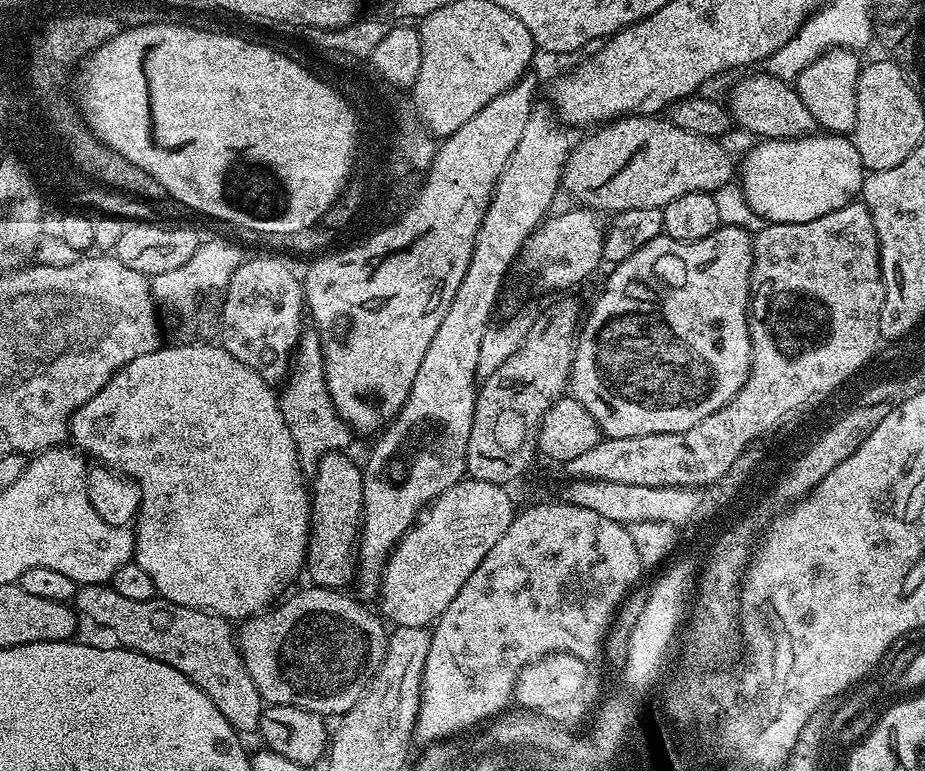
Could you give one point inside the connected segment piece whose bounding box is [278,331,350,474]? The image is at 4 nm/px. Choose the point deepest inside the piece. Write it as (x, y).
(305, 402)

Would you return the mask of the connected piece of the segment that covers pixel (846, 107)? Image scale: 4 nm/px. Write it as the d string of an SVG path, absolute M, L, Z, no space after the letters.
M832 48L814 58L814 62L810 62L810 66L806 66L796 76L794 81L796 93L825 133L851 134L854 130L858 118L856 87L862 67L862 60L856 56L859 55L851 48Z

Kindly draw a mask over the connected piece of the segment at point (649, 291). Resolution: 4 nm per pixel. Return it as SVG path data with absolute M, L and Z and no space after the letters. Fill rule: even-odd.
M721 226L714 234L701 240L675 240L663 234L656 236L642 247L636 248L621 264L611 269L604 293L596 300L592 313L583 321L572 353L572 375L570 394L590 414L601 433L607 439L630 438L663 432L685 432L704 416L718 407L718 401L739 390L752 368L752 347L748 337L748 309L750 307L750 285L752 282L752 236L744 228Z

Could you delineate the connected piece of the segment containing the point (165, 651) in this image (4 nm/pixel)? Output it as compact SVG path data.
M82 584L74 595L74 608L81 617L89 616L96 624L101 624L108 632L117 636L119 643L133 652L141 652L158 662L166 662L166 666L174 666L178 674L186 674L194 686L202 690L218 707L218 712L230 722L230 726L241 734L255 733L260 726L260 716L264 703L246 670L244 660L240 656L231 625L223 617L215 617L210 612L199 612L186 606L172 604L163 598L153 598L146 602L134 602L131 598L122 598L108 584Z

